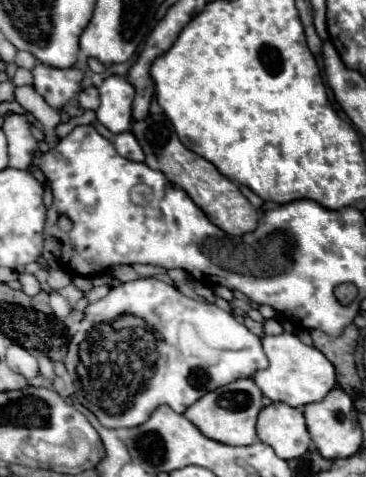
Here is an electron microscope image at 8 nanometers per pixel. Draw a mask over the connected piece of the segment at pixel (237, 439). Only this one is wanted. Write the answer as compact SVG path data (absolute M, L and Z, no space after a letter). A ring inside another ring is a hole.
M238 378L226 386L220 386L208 394L204 394L198 402L194 402L184 416L208 438L222 442L222 444L232 444L232 446L246 446L254 444L258 440L256 436L256 418L258 412L262 410L262 392L250 378Z

